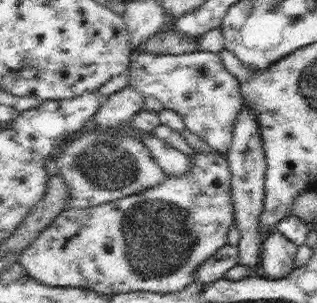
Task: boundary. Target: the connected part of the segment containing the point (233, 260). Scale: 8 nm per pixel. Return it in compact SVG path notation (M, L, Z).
M228 244L203 264L195 273L195 278L200 283L214 283L225 278L238 264L241 264L241 248Z

